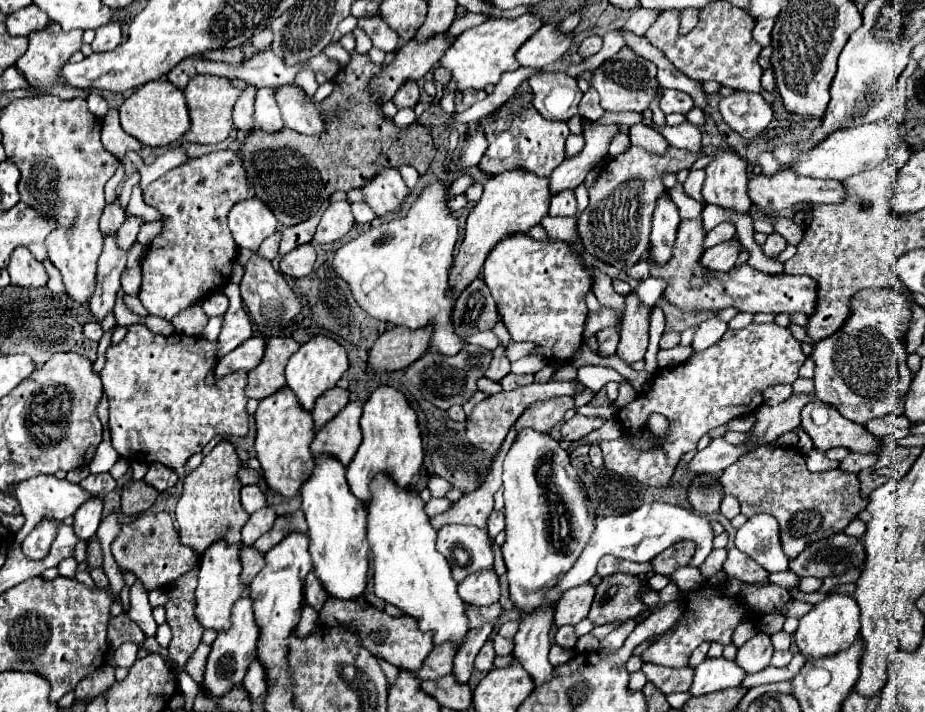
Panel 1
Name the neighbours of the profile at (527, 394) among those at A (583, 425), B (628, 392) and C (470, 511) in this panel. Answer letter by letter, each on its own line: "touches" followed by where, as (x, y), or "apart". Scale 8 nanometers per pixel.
A: apart
B: apart
C: touches (502, 444)

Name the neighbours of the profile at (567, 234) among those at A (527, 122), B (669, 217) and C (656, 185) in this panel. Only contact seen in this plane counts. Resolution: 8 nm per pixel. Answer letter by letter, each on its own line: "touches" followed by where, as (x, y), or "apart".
A: apart
B: apart
C: touches (577, 228)

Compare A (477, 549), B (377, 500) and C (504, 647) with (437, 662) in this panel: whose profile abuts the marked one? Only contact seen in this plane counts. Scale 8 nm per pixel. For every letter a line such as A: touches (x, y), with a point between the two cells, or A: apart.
A: apart
B: touches (446, 643)
C: apart

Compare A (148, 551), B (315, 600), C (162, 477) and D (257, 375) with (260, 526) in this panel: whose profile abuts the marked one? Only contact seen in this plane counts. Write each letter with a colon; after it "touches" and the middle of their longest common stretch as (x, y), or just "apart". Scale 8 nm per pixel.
A: apart
B: apart
C: apart
D: apart

